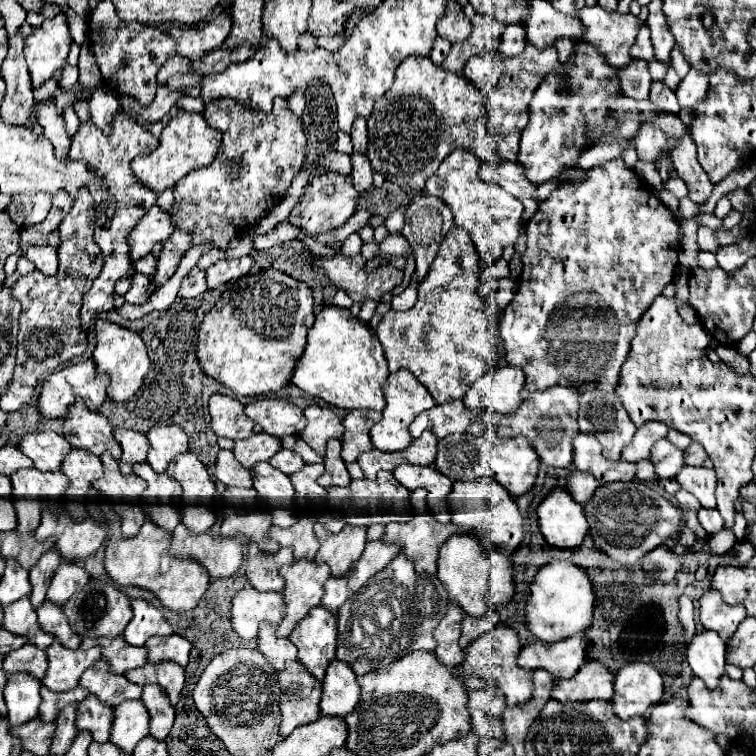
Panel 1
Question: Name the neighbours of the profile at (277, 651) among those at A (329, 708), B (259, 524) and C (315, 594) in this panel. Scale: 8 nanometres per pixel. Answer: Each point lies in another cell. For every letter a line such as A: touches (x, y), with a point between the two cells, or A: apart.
A: apart
B: apart
C: touches (279, 635)

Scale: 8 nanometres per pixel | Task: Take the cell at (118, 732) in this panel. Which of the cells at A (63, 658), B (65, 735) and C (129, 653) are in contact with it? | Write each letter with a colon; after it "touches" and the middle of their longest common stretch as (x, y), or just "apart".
A: apart
B: apart
C: apart

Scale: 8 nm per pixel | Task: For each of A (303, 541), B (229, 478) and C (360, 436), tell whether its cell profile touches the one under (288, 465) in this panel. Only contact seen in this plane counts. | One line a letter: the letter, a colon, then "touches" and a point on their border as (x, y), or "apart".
A: apart
B: apart
C: apart

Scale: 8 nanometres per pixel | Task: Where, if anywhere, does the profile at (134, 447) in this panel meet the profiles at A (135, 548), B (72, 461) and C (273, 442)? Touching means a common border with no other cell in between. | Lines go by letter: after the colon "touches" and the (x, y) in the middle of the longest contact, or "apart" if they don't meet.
A: apart
B: apart
C: apart

